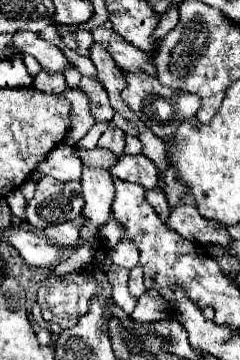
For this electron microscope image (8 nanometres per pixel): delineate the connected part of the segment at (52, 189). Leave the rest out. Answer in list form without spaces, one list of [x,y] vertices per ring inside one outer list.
[[[45,176],[37,182],[33,200],[27,202],[27,222],[41,230],[45,224],[61,224],[75,220],[83,210],[83,196],[79,182],[59,182]]]

